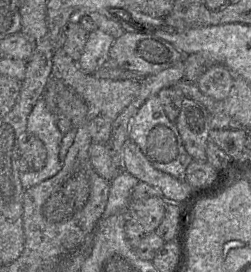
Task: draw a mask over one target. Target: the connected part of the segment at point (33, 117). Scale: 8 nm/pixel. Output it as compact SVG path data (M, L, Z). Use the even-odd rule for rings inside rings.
M43 98L36 103L28 117L27 132L44 143L47 160L39 171L20 173L20 180L25 190L52 178L62 168L59 152L64 134L58 129L57 116L49 109Z

